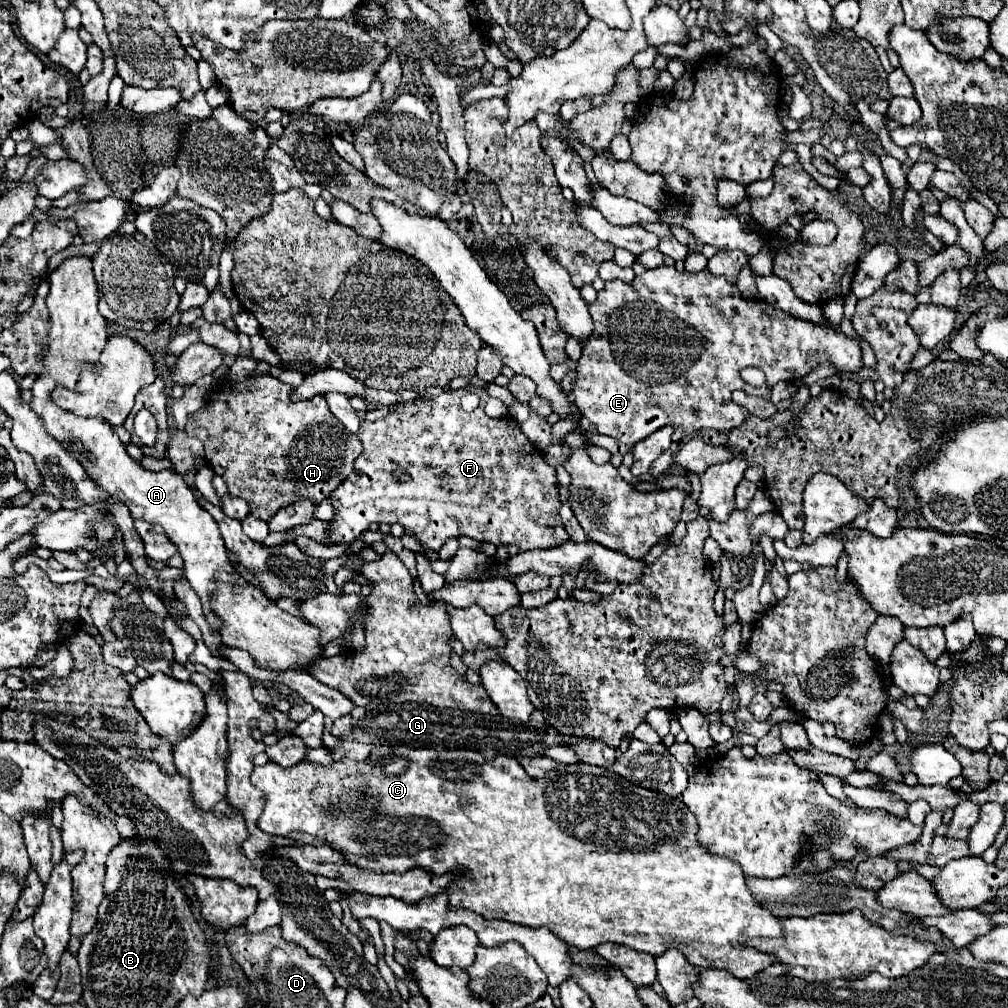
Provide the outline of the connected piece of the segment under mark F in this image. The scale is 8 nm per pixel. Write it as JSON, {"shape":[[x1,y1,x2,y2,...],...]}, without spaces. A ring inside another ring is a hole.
{"shape":[[465,388,465,390,449,390,449,392,443,392,439,394,437,398,429,400,415,400,411,404,397,404,385,418,379,418,375,422,371,420,363,420,361,422,361,428,357,432,357,438,361,440,363,444,363,452,361,456,355,460,353,464,353,472,347,476,347,480,343,480,337,490,333,490,331,494,331,504,335,506,335,518,331,520,331,530,329,530,329,538,337,544,347,544,347,542,353,542,357,540,357,536,361,532,365,532,369,528,369,524,377,522,377,524,395,524,399,522,403,528,409,528,415,532,417,540,421,544,425,544,427,548,431,550,437,550,447,542,447,538,457,538,457,536,469,536,469,538,475,538,479,542,489,542,489,544,495,544,495,546,501,546,501,544,515,544,521,552,525,550,535,550,535,548,555,548,555,546,561,546,565,542,569,542,569,534,567,530,563,528,563,522,559,518,559,506,561,506,561,500,559,500,559,488,557,488,557,472,555,468,551,468,545,458,541,456,541,452,535,448,535,444,523,434,523,430,519,428,517,420,515,418,489,418,485,414,485,402,487,402,489,394,483,390,483,388],[463,392,475,392,481,402,479,406,473,410,473,412,465,412,461,408,461,396]]}

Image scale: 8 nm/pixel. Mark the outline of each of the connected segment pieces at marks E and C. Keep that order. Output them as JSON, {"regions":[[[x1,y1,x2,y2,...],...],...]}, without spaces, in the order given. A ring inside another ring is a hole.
{"regions":[[[661,266,661,268,655,268,655,270,645,270,641,276,637,276,633,282,625,284,621,280,609,280,605,282,603,290,597,292,597,298,595,302,589,304,589,312,591,312,591,318,593,318,593,332,591,336,585,340,585,346,583,346,583,354,577,362,577,382,573,386,573,400,575,400,575,406,579,408,579,412,591,422,591,426,599,432,599,434,605,434,605,436,611,436,615,438,617,442,621,444,627,444,627,446,633,446,637,444,639,440,647,438,647,434,659,430,661,426,673,426,675,432,673,432,673,442,679,442,683,436,687,434,693,434,693,432,699,432,703,428,713,428,713,430,729,430,729,428,737,428,741,426,741,422,749,416,749,412,743,408,743,406,737,406,733,400,731,400,731,394,733,390,745,390,747,394,753,394,753,396,763,396,763,398,771,398,771,388,777,384,777,382,783,382,783,380,799,380,803,376,807,376,809,372,813,372,817,366,821,364,827,364,831,362,837,370,837,374,841,372,859,372,863,368,863,360,861,360,861,346,857,340,853,338,847,338,845,334,839,334,835,330,829,330,829,328,821,328,821,326,815,326,811,322,805,322,805,320,799,320,799,318,791,318,789,314,785,314,783,310,779,308,773,308,773,306,767,306,765,302,761,300,753,300,753,298,743,298,739,288,731,282,727,282,727,278,719,278,719,276,711,276,709,270,703,270,699,274,687,274,687,272,679,272,675,266],[743,368,759,368,763,370,765,378,767,378,767,386,765,388,755,388,755,386,749,386,747,382,743,382,741,378,741,370]],[[403,744,397,746,377,746,371,750,369,758,363,762,355,762,351,758,341,758,333,762,331,766,321,766,315,762,301,762,291,768,283,768,277,762,267,762,265,766,255,766,251,774,251,782,259,790,267,794,265,810,257,820,257,826,271,834,271,836,283,836,291,838,297,844,309,844,309,846,331,846,339,850,345,858,355,862,363,868,373,868,379,872,401,872,409,870,411,866,421,866,427,872,433,874,445,874,455,868,465,870,458,880,454,880,447,888,450,908,469,908,485,918,505,918,515,924,539,928,547,926,555,936,563,938,575,948,581,950,593,950,595,946,603,942,617,942,631,946,641,952,649,952,653,956,663,954,667,948,677,948,689,964,697,968,723,968,731,972,737,978,753,978,767,966,775,964,775,956,761,954,755,948,747,948,747,938,781,938,783,936,783,924,781,918,773,916,767,908,757,904,751,898,751,890,747,888,743,868,739,868,737,862,727,860,723,856,713,856,709,850,699,844,697,840,697,818,695,814,681,802,681,798,669,798,663,792,647,790,641,786,635,786,627,782,623,776,615,774,609,768,599,768,591,764,573,764,573,766,557,766,553,772,549,772,545,778,537,780,527,776,523,766,511,758,511,756,497,756,495,760,485,760,483,754,473,750,431,750,431,748,409,748],[483,882,489,886,489,894,483,894]]]}

